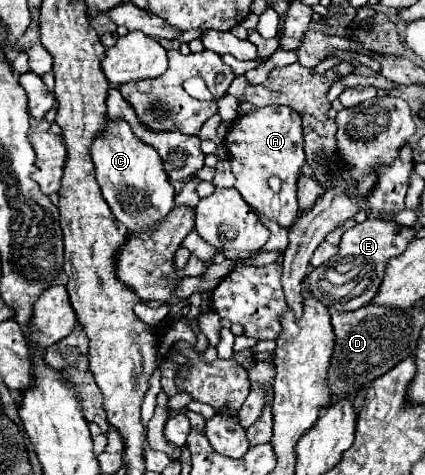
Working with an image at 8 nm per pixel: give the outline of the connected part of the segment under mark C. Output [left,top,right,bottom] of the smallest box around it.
[89,119,175,231]

